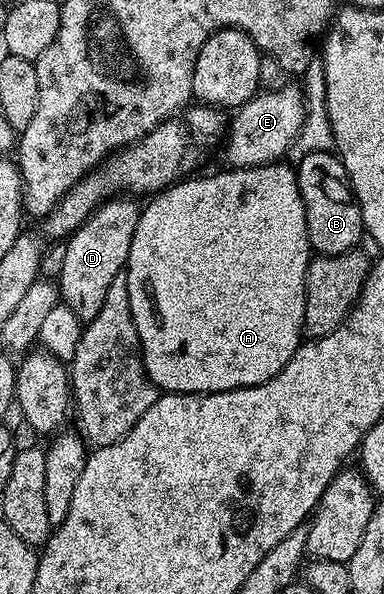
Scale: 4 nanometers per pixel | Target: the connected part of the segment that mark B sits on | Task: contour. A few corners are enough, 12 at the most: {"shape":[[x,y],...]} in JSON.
{"shape":[[305,155],[297,176],[312,250],[365,237],[338,156]]}

